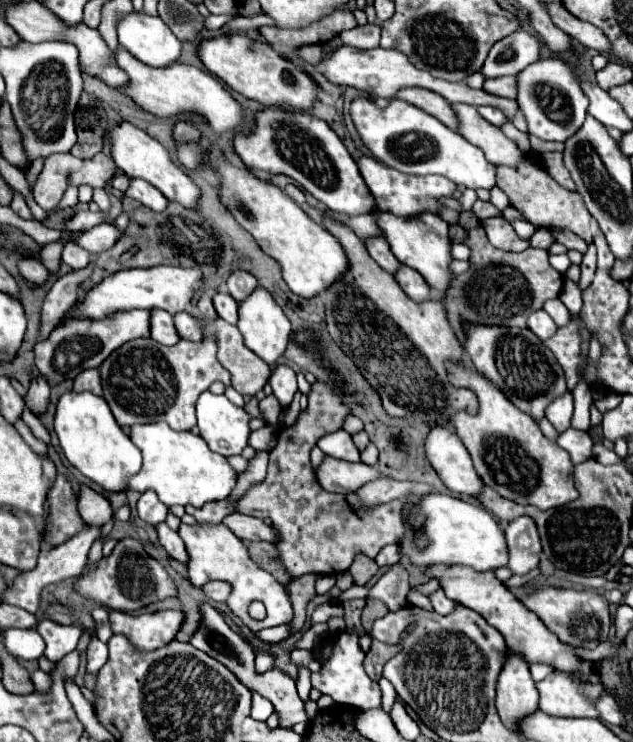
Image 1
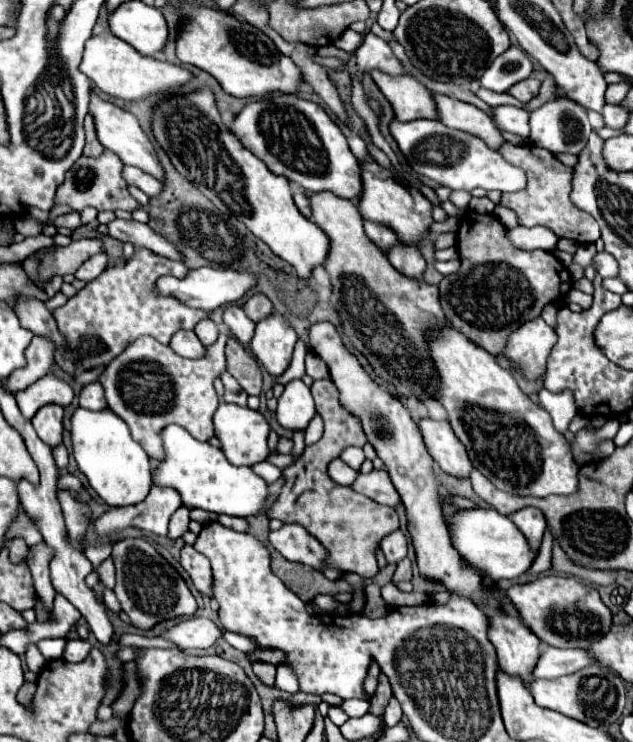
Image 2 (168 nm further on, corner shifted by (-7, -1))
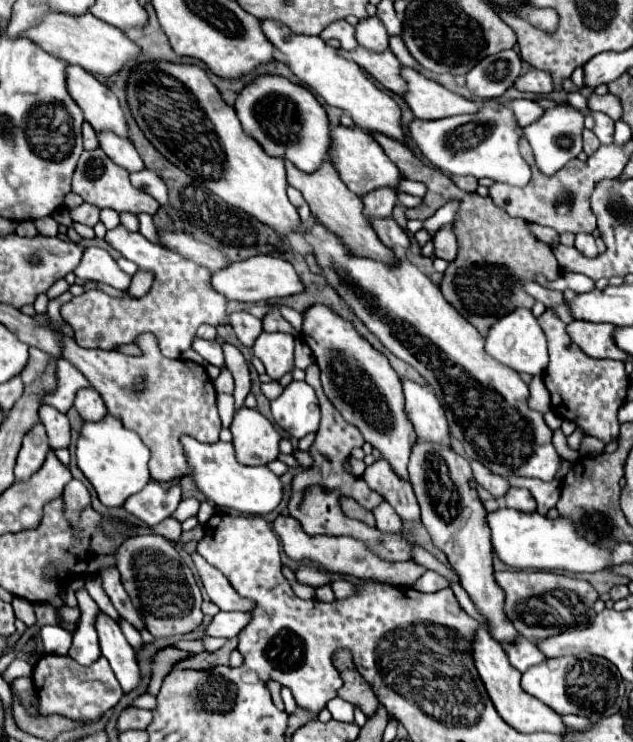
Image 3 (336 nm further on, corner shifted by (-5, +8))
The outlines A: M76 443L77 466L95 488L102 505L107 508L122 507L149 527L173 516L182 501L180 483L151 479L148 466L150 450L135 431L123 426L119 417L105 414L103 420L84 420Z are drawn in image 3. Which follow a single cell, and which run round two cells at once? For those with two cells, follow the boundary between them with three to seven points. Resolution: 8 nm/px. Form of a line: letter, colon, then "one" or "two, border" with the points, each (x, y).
A: two, border (151, 479), (139, 490), (131, 494), (122, 506)

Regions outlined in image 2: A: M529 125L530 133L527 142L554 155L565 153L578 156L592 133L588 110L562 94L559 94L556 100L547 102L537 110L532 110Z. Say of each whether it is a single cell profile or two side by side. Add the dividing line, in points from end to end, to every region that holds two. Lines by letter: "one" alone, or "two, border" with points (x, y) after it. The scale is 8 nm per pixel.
A: one

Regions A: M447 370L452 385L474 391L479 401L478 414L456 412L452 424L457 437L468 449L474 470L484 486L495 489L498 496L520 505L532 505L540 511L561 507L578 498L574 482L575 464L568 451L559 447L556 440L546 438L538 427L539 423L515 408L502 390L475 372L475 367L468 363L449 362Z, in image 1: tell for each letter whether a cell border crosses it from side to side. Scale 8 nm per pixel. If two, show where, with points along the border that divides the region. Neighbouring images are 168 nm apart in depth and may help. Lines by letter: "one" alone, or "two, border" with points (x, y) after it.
A: one

